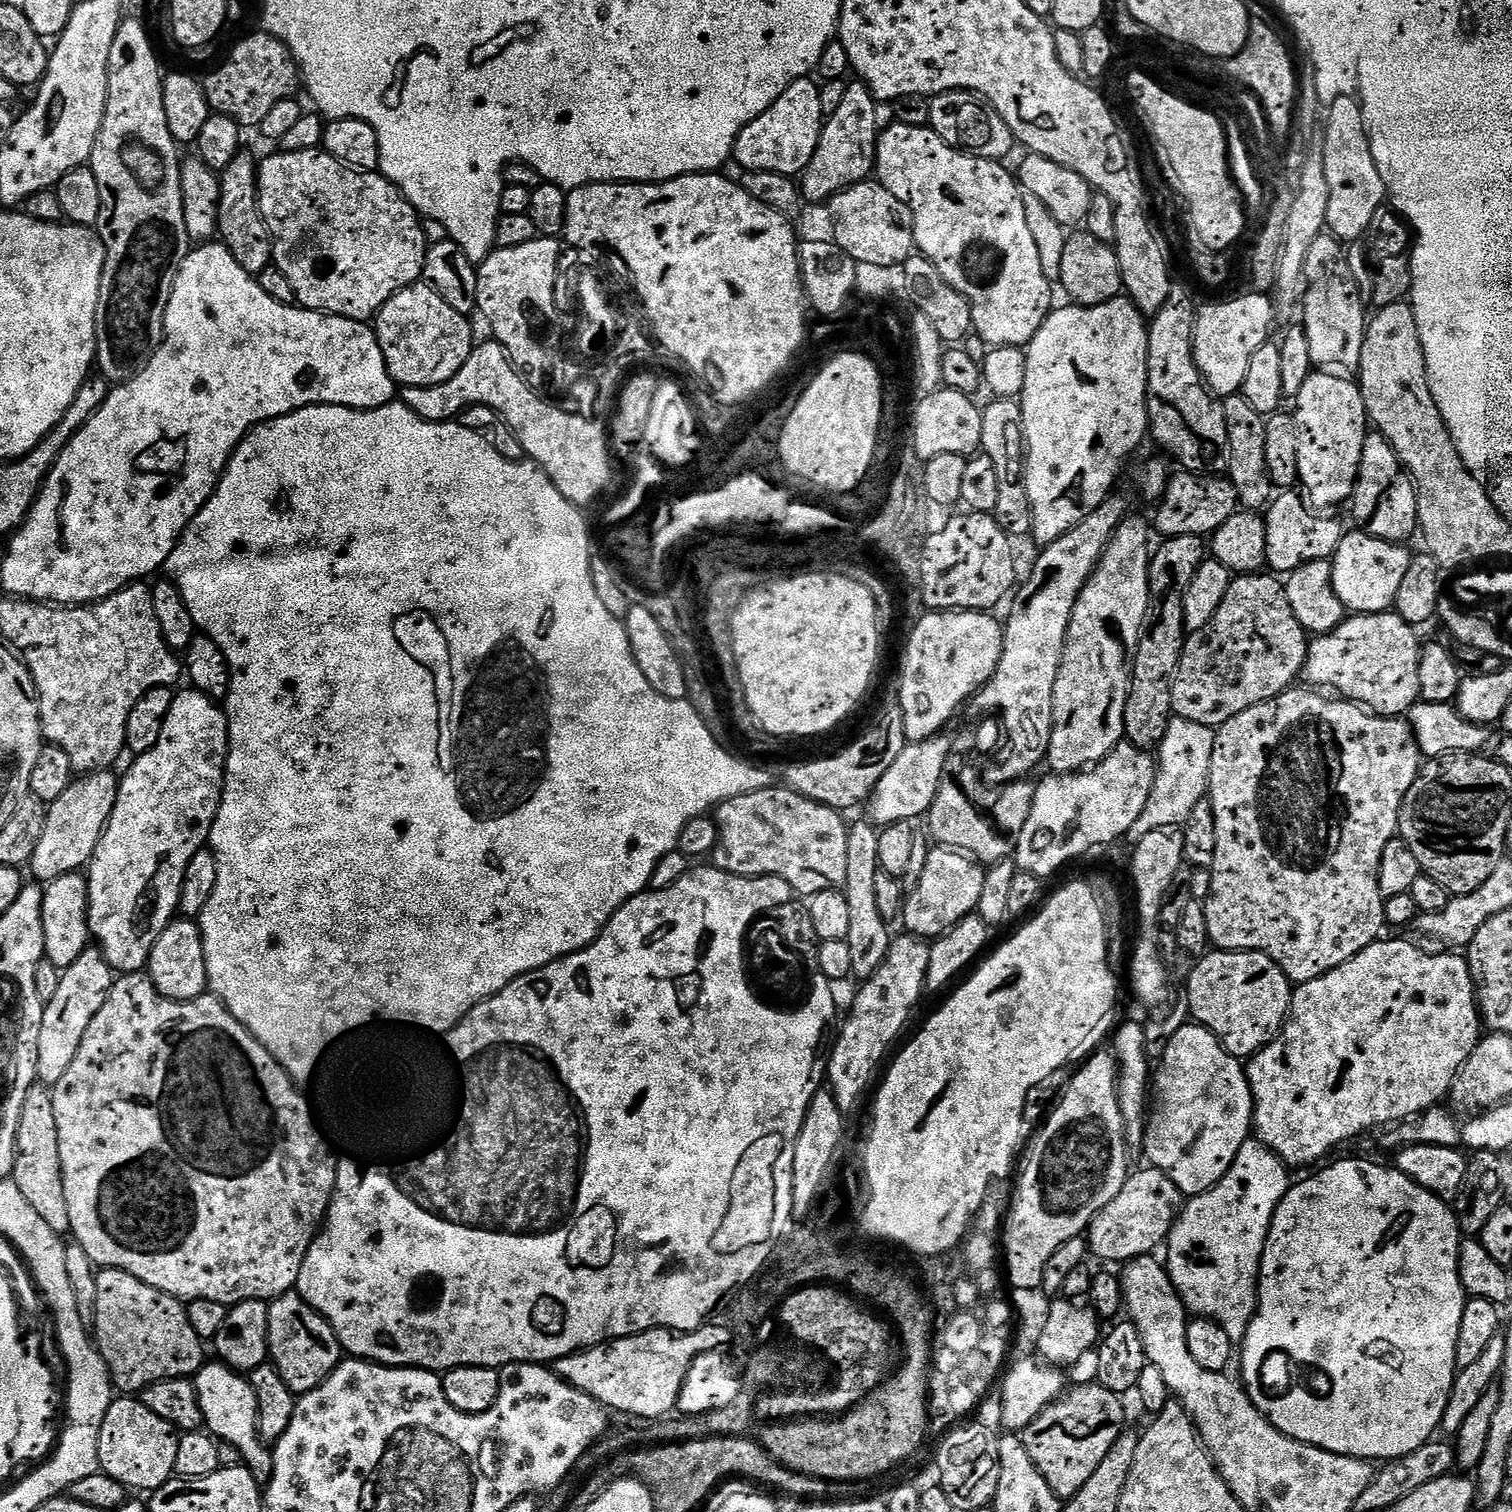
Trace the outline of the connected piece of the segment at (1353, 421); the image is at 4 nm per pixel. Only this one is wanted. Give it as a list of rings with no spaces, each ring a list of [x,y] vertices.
[[[1313,370],[1294,398],[1298,426],[1298,484],[1316,510],[1332,510],[1343,500],[1344,503],[1351,501],[1362,462],[1362,446],[1370,435],[1368,411],[1359,383],[1344,376],[1347,375],[1332,370]]]

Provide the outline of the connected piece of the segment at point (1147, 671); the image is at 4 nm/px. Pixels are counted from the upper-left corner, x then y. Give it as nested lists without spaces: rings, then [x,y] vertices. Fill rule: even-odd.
[[[1170,536],[1160,549],[1151,553],[1148,562],[1148,613],[1140,628],[1140,640],[1130,664],[1130,687],[1124,734],[1127,743],[1135,748],[1152,750],[1166,734],[1166,726],[1173,719],[1172,678],[1184,649],[1186,633],[1182,618],[1182,598],[1190,578],[1206,559],[1206,540],[1203,536]]]

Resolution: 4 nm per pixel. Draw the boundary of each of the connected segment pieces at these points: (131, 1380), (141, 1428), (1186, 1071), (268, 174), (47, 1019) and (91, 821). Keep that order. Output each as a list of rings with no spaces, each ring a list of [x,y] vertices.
[[[100,1268],[96,1281],[96,1348],[110,1370],[113,1385],[124,1391],[121,1393],[139,1394],[154,1382],[192,1378],[204,1367],[205,1341],[194,1334],[188,1309],[181,1301],[117,1268]]]
[[[113,1399],[110,1410],[106,1410],[102,1434],[98,1438],[100,1471],[122,1482],[125,1489],[137,1488],[140,1492],[151,1494],[167,1480],[173,1479],[180,1438],[181,1433],[176,1431],[176,1427],[166,1422],[166,1418],[158,1418],[158,1414],[146,1410],[140,1399]]]
[[[1187,1023],[1167,1037],[1158,1060],[1160,1065],[1157,1068],[1155,1065],[1142,1152],[1148,1155],[1147,1163],[1151,1167],[1166,1174],[1185,1197],[1191,1198],[1210,1190],[1230,1170],[1234,1158],[1238,1158],[1238,1150],[1242,1150],[1242,1142],[1249,1140],[1253,1131],[1254,1109],[1245,1065],[1221,1046],[1220,1037],[1209,1028]]]
[[[320,148],[277,153],[258,164],[260,213],[272,235],[274,267],[282,270],[290,286],[294,286],[299,307],[371,321],[398,290],[423,277],[430,245],[424,237],[420,213],[379,171],[353,168]]]
[[[89,946],[78,962],[74,962],[74,966],[63,969],[54,998],[50,998],[50,1002],[44,1006],[42,1030],[38,1034],[36,1079],[41,1085],[55,1086],[62,1074],[66,1074],[66,1066],[74,1062],[74,1054],[78,1054],[78,1046],[82,1046],[86,1026],[90,1026],[94,1014],[102,1010],[102,1002],[106,1002],[113,979],[114,969],[96,946]]]
[[[105,770],[81,775],[73,779],[70,787],[62,790],[62,798],[48,804],[46,830],[42,830],[42,838],[38,838],[38,847],[34,850],[30,865],[30,871],[37,876],[33,876],[37,881],[57,880],[71,872],[80,872],[91,861],[118,798],[120,780],[114,773],[115,771]]]

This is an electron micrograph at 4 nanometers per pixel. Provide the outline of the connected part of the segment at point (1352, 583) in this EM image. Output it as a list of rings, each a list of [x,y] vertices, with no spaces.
[[[1359,530],[1345,531],[1330,561],[1334,594],[1341,600],[1344,609],[1361,616],[1389,611],[1398,598],[1406,570],[1410,570],[1413,553],[1406,549]]]

